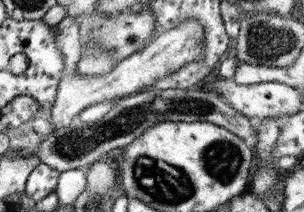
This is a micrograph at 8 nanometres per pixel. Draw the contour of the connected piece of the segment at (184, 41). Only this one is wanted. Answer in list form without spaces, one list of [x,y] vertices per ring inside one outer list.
[[[73,17],[61,19],[56,25],[55,46],[63,55],[64,70],[57,85],[54,105],[50,110],[50,123],[54,125],[54,130],[66,127],[74,120],[80,104],[95,104],[101,100],[117,99],[137,93],[143,87],[152,86],[152,82],[161,80],[166,74],[173,73],[182,64],[189,61],[200,61],[203,54],[202,36],[201,25],[192,18],[186,18],[171,30],[154,37],[141,50],[133,52],[126,59],[121,59],[114,65],[109,74],[79,74],[75,68],[80,43],[78,24]]]

